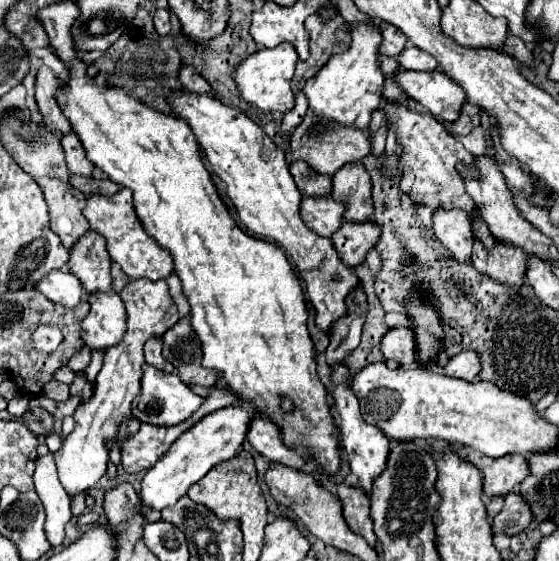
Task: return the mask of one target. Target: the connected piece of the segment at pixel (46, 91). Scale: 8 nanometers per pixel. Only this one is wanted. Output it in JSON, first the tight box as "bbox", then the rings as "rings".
{"bbox":[36,66,70,132],"rings":[[[40,66],[36,74],[36,104],[44,116],[44,122],[58,128],[60,132],[70,132],[70,122],[64,118],[62,110],[58,108],[54,94],[60,88],[60,80],[54,76],[54,72],[48,66]]]}

